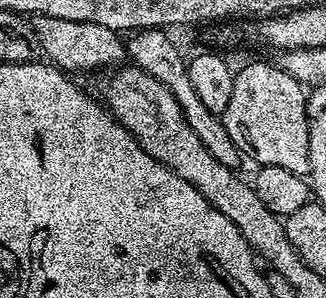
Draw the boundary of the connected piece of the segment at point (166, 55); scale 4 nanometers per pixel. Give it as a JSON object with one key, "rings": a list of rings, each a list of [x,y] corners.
{"rings":[[[147,29],[136,32],[132,36],[134,38],[131,41],[128,40],[126,44],[126,52],[130,60],[138,68],[147,71],[167,86],[171,93],[175,95],[176,102],[179,103],[184,117],[191,125],[191,129],[202,140],[203,147],[207,147],[207,151],[211,151],[211,155],[215,155],[215,159],[219,159],[219,163],[223,163],[228,169],[236,170],[238,168],[237,164],[243,161],[241,149],[235,147],[235,143],[231,143],[231,135],[227,132],[226,125],[223,124],[220,116],[209,111],[200,102],[200,98],[197,98],[195,90],[192,89],[186,60],[184,56],[181,57],[178,49],[166,35],[167,33],[164,30],[158,29]]]}

